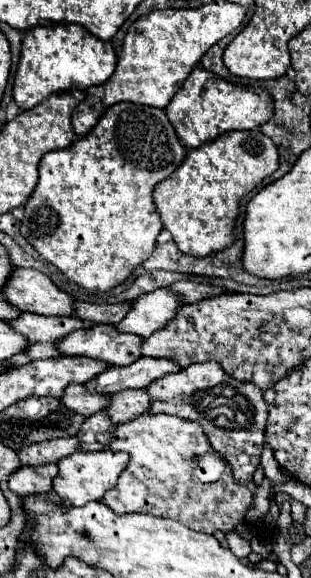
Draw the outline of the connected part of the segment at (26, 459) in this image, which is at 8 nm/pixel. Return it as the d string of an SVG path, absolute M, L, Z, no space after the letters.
M68 437L68 439L52 439L44 443L34 443L18 451L18 457L22 465L48 465L48 463L58 463L60 459L72 455L74 451L80 449L78 437Z

